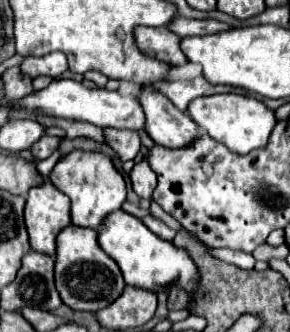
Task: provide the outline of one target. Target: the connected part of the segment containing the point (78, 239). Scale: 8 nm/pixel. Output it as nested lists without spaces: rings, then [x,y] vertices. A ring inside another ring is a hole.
[[[71,224],[59,232],[55,252],[55,288],[63,304],[67,304],[73,310],[85,310],[85,312],[97,312],[121,296],[125,288],[123,274],[115,264],[115,260],[111,260],[97,244],[95,230]]]

